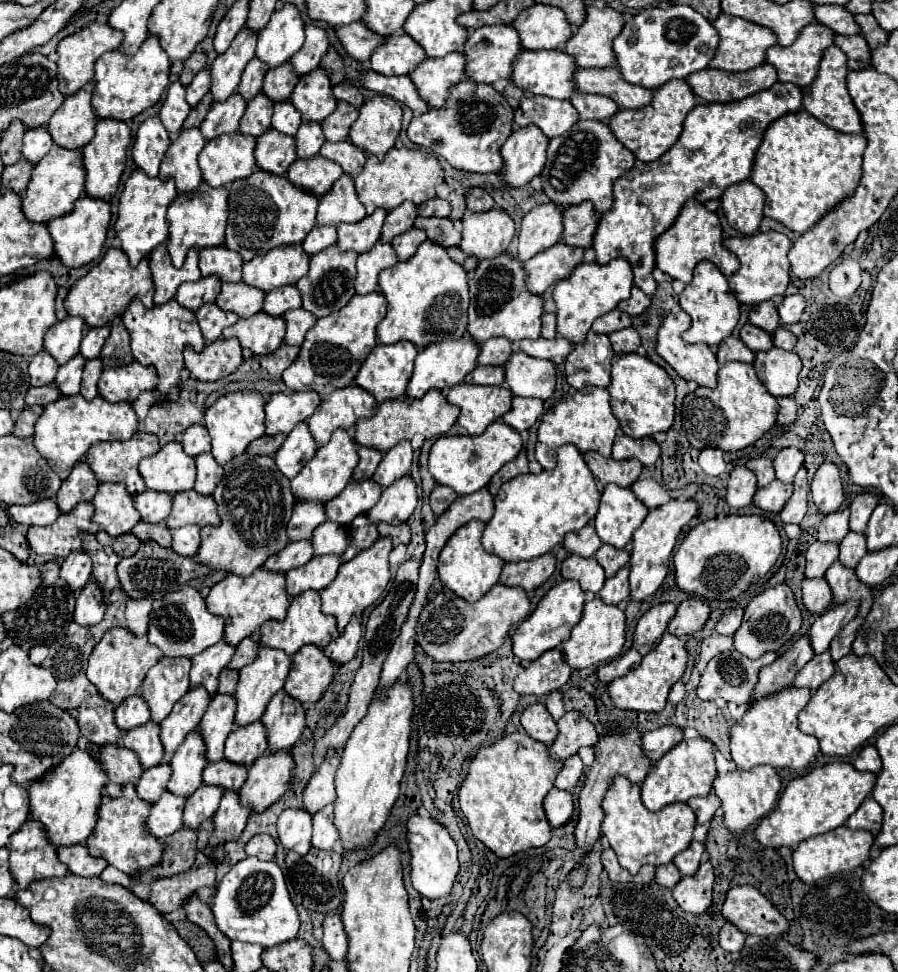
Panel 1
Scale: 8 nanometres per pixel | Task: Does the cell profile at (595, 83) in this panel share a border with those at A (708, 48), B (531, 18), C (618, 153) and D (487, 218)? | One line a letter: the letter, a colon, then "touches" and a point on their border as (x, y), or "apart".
A: touches (631, 82)
B: apart
C: apart
D: apart

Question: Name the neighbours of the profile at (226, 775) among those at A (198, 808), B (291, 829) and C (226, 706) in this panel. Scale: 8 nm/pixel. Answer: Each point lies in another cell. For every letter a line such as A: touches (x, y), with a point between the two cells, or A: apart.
A: touches (214, 784)
B: apart
C: touches (215, 760)

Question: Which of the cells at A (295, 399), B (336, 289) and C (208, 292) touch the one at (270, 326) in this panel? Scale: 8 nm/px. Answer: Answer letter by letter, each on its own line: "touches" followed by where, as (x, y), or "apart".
A: apart
B: apart
C: apart

